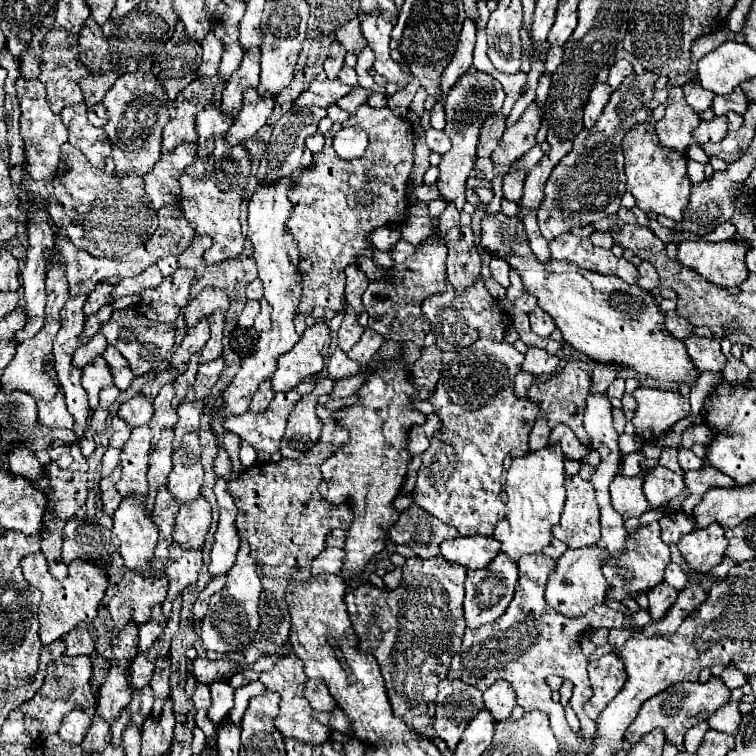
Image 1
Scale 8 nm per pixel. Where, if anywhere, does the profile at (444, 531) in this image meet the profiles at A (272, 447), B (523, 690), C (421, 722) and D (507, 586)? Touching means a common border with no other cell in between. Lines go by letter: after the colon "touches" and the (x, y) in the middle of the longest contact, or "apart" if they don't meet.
A: apart
B: apart
C: touches (427, 557)
D: apart

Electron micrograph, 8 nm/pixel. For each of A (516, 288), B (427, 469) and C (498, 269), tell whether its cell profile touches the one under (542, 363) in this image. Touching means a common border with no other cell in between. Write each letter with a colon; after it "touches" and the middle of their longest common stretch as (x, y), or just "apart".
A: apart
B: touches (522, 363)
C: apart

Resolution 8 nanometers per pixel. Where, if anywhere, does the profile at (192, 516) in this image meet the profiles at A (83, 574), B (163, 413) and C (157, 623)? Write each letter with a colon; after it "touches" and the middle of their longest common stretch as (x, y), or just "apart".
A: apart
B: apart
C: apart

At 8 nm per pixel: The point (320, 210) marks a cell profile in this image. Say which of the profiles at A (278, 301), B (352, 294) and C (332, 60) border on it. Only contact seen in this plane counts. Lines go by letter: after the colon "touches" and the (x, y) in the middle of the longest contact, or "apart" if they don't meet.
A: touches (301, 278)
B: touches (345, 277)
C: apart

